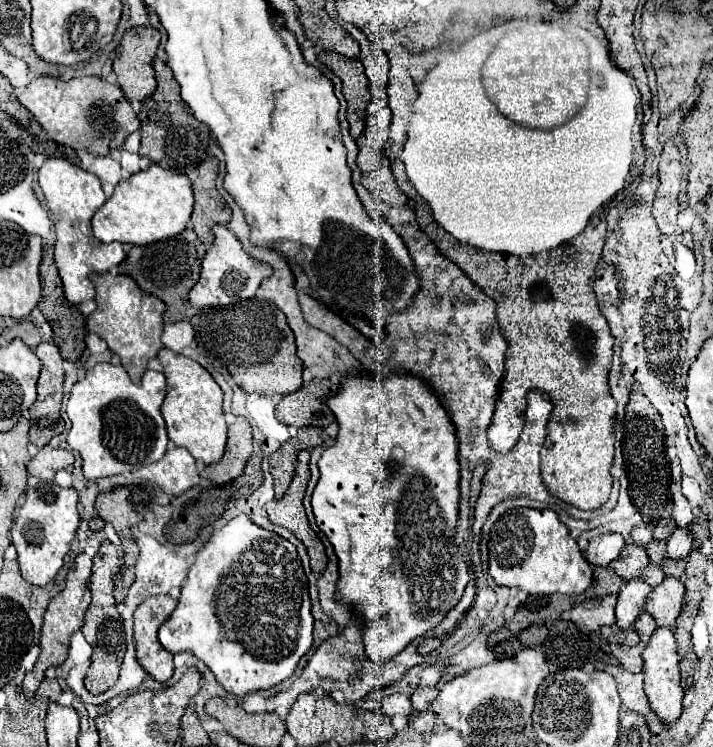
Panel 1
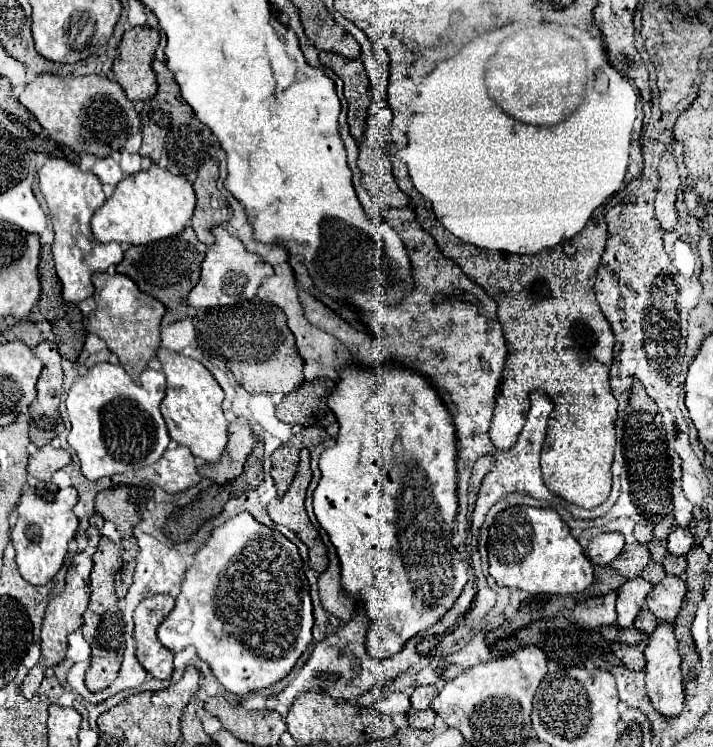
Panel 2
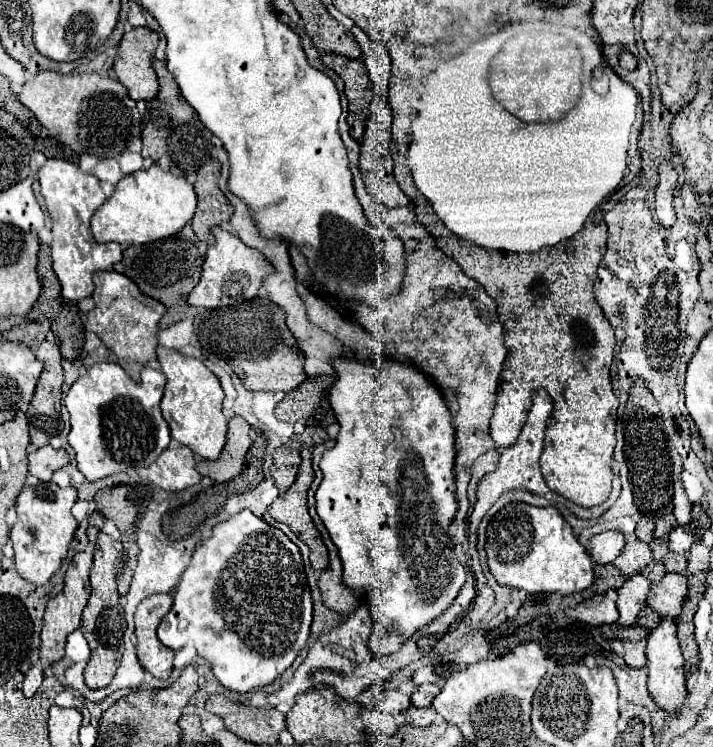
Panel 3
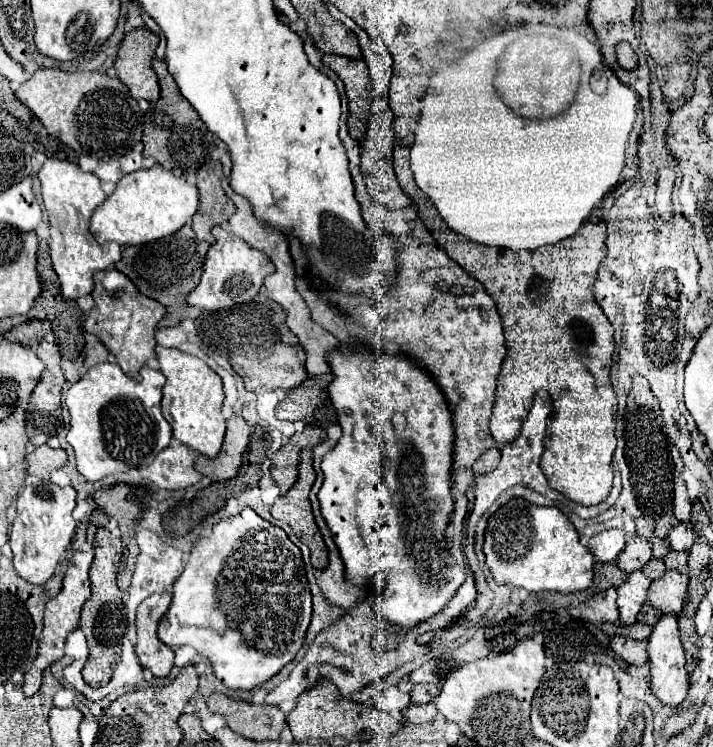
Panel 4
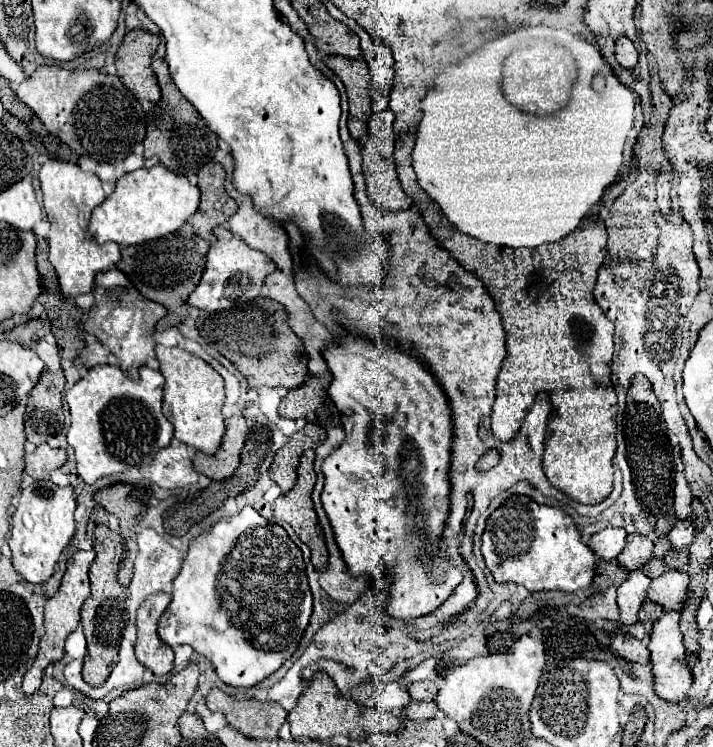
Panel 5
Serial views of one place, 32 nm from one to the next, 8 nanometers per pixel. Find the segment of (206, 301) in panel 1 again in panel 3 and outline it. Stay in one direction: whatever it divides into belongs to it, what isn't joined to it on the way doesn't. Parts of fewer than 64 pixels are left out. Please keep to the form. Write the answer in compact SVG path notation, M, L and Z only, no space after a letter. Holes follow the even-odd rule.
M214 226L212 234L216 242L206 252L206 260L202 264L202 278L198 286L190 292L188 304L202 308L220 308L234 304L234 300L238 298L254 298L264 276L272 274L272 266L264 260L260 252L248 250L248 246L244 246L244 242L240 242L240 238L236 238L228 230Z

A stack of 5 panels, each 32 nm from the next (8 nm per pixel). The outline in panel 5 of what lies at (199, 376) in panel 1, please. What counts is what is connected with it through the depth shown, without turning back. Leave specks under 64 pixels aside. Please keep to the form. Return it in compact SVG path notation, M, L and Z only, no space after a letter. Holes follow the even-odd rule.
M156 346L156 358L160 362L160 372L166 378L164 386L164 400L162 412L166 420L174 426L174 438L194 446L204 454L216 454L222 436L224 436L224 418L222 418L222 404L224 404L224 380L222 376L208 366L202 358L174 346Z

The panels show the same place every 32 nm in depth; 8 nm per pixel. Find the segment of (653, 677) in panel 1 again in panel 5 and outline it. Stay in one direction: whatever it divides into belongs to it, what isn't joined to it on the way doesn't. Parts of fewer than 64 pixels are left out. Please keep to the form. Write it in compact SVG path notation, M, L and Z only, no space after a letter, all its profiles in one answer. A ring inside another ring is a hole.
M676 610L664 612L658 622L654 622L648 650L650 650L650 662L652 662L652 674L654 674L654 692L666 700L666 702L680 702L686 698L690 686L692 686L692 672L686 666L686 654L682 644L682 634L678 628L680 614Z

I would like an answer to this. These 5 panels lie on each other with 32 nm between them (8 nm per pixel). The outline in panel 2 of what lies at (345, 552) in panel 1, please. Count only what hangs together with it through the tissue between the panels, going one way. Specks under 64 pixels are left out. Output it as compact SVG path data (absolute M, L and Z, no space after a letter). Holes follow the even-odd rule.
M364 366L344 368L344 370L340 370L340 382L336 384L334 394L328 398L328 406L338 418L340 432L338 432L336 444L332 448L326 448L320 456L318 466L320 466L322 478L314 490L312 506L314 506L318 524L330 536L330 542L334 544L336 554L340 558L340 568L342 568L340 586L342 586L344 594L350 598L356 598L358 606L364 608L372 620L370 630L368 630L368 642L366 642L368 652L376 660L386 660L386 658L394 656L396 652L400 652L410 638L414 638L416 634L434 626L454 606L456 598L460 596L460 592L464 590L464 586L468 582L468 566L462 560L462 556L458 554L458 550L452 546L452 530L456 526L456 514L458 514L458 496L456 496L456 480L458 480L456 474L458 472L456 472L454 422L452 422L450 412L442 404L440 396L430 386L430 382L424 376L420 376L412 370L404 370L404 368L392 368L392 370L384 372L382 376L376 370L364 368Z

